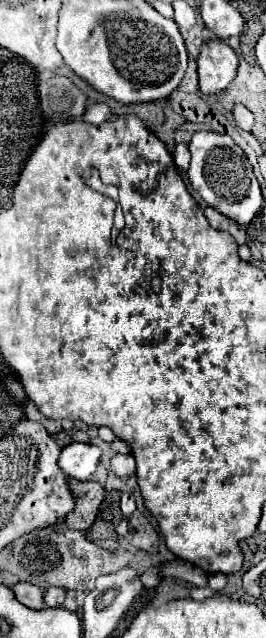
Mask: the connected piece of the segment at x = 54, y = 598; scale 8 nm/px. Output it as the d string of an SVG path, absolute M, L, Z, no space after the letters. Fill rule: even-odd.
M51 586L45 590L45 606L61 606L65 600L65 590Z

